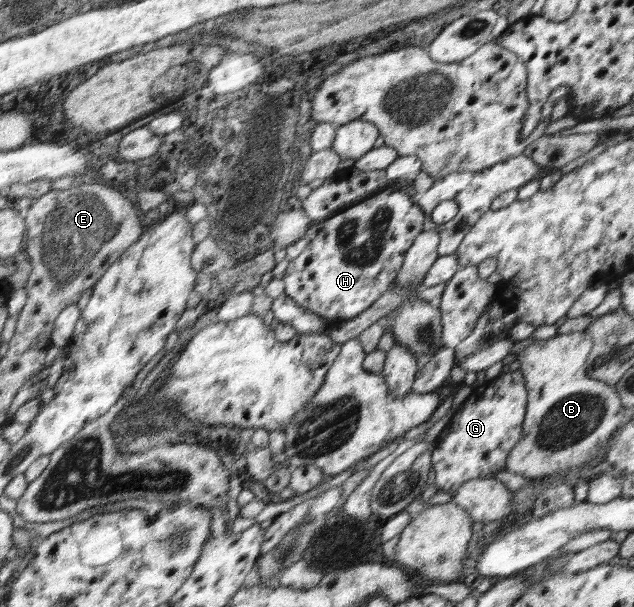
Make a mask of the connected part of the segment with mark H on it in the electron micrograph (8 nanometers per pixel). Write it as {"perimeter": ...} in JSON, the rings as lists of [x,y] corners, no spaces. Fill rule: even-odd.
{"perimeter":[[[385,188],[375,196],[330,217],[304,251],[288,264],[281,278],[285,286],[284,294],[300,307],[334,324],[349,321],[364,313],[385,291],[397,285],[405,255],[424,231],[425,212],[412,196],[410,188]]]}

